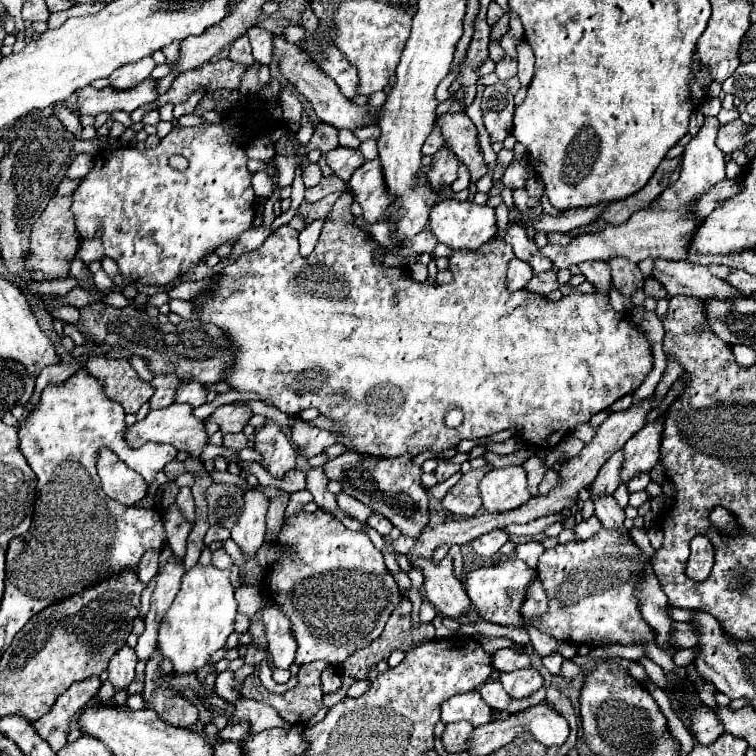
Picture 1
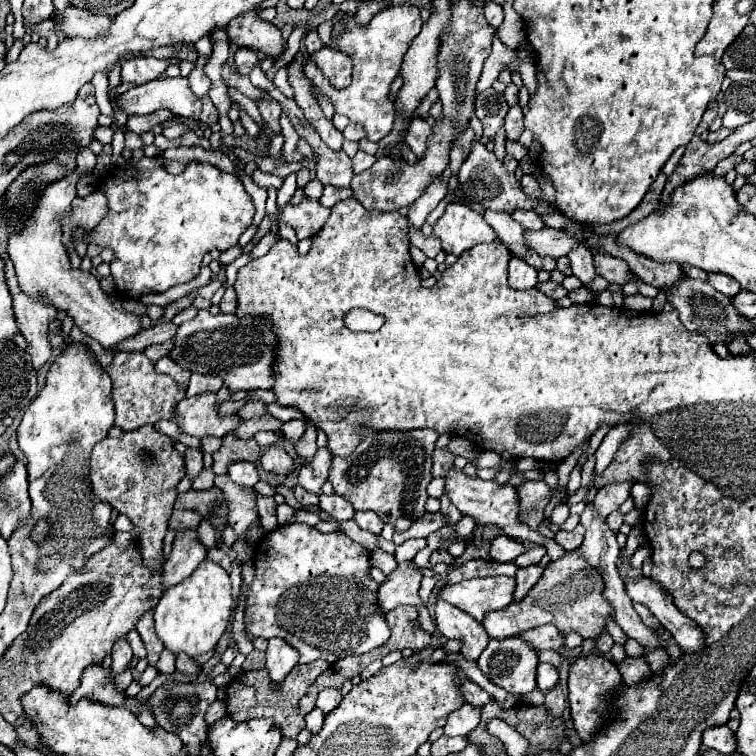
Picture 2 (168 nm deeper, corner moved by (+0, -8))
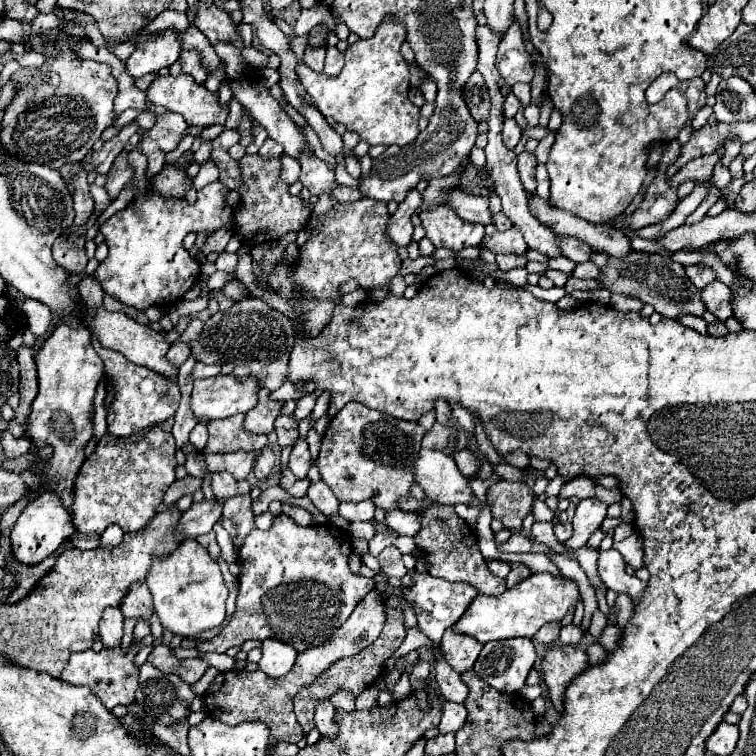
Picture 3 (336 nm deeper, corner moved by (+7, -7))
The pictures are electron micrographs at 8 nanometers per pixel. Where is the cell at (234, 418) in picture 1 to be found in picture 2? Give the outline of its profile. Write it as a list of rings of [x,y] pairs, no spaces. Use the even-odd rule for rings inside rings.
[[[247,402],[243,404],[243,408],[237,412],[239,416],[239,426],[235,428],[235,436],[239,440],[247,440],[247,438],[253,438],[255,432],[259,430],[281,430],[281,424],[277,418],[273,418],[267,410],[265,410],[265,404],[263,402]]]

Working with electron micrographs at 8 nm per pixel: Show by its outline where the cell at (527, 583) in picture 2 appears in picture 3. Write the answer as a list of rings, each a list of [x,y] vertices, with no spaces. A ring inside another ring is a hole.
[[[514,565],[512,571],[510,571],[508,577],[506,577],[506,585],[508,585],[508,587],[514,587],[516,583],[528,579],[530,575],[532,575],[532,571],[530,571],[526,565]]]

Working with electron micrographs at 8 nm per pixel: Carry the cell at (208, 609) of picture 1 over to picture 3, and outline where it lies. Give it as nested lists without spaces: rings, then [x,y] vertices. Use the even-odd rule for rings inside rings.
[[[184,539],[172,553],[152,557],[146,583],[162,625],[176,635],[192,637],[200,631],[222,625],[226,617],[228,589],[224,585],[220,567],[196,539]]]

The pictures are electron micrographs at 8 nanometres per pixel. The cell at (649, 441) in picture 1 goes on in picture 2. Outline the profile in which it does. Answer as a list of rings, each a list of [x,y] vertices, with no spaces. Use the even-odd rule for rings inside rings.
[[[625,480],[625,482],[613,482],[613,484],[607,484],[607,486],[599,488],[599,492],[593,500],[599,516],[607,518],[613,510],[617,510],[629,498],[631,486],[633,486],[633,482]]]

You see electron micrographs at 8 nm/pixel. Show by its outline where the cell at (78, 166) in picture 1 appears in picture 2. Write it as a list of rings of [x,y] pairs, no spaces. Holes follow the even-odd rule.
[[[75,168],[69,176],[57,180],[55,184],[43,190],[33,218],[27,220],[27,224],[23,224],[23,230],[19,234],[13,234],[13,238],[9,238],[7,254],[11,254],[23,292],[31,296],[37,294],[45,296],[55,308],[65,310],[85,334],[97,340],[103,348],[111,348],[121,340],[135,336],[141,330],[141,326],[139,326],[139,318],[127,312],[117,296],[109,296],[99,288],[97,278],[93,278],[89,272],[71,270],[67,250],[61,244],[59,216],[63,212],[69,212],[71,200],[77,196],[75,186],[81,178],[79,174],[81,172]]]

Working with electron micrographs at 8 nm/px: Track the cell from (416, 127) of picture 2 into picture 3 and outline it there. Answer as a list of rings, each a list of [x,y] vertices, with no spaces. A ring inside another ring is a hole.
[[[384,19],[372,39],[360,39],[346,49],[346,63],[340,75],[324,77],[306,65],[300,65],[300,83],[316,101],[316,107],[324,117],[332,117],[336,123],[346,125],[346,129],[356,131],[366,143],[404,147],[420,133],[420,107],[408,99],[410,71],[400,55],[405,40],[404,24],[396,23],[396,19]]]

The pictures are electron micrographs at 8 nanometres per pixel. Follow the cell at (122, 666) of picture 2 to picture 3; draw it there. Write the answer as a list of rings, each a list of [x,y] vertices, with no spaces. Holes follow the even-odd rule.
[[[106,607],[102,611],[100,637],[102,637],[104,647],[118,647],[120,645],[122,625],[124,625],[124,615],[118,607]]]

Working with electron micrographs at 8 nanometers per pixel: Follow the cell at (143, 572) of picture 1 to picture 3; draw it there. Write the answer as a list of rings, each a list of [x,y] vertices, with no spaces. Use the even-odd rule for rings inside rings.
[[[152,429],[140,441],[102,437],[94,453],[82,463],[72,503],[74,529],[86,537],[100,537],[104,525],[120,525],[126,533],[140,531],[156,515],[164,489],[174,483],[176,443],[172,433]]]

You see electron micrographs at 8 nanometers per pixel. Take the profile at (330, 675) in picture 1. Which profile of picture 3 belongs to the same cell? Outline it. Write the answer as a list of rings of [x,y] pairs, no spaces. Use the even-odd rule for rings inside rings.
[[[324,699],[324,701],[320,701],[316,705],[314,721],[316,721],[316,729],[320,731],[322,737],[334,739],[338,735],[338,727],[334,723],[334,715],[336,715],[336,709],[334,709],[334,705],[328,699]]]

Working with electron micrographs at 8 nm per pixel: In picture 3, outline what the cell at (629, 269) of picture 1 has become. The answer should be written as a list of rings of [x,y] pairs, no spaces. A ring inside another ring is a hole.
[[[562,237],[560,239],[560,251],[564,257],[572,259],[574,263],[584,263],[590,259],[590,253],[592,249],[588,247],[588,243],[580,241],[580,239],[574,239],[574,237]]]

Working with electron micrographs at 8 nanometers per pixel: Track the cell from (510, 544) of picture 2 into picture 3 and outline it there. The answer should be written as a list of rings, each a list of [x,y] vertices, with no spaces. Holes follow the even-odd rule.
[[[514,531],[512,537],[500,549],[506,553],[530,553],[532,551],[532,539],[520,531]]]

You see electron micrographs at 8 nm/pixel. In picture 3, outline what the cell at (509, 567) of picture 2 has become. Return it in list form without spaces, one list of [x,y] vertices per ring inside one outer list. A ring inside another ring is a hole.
[[[432,503],[430,507],[418,509],[418,517],[422,527],[414,535],[414,543],[416,547],[422,549],[424,557],[430,563],[430,569],[428,569],[430,575],[446,579],[450,583],[468,583],[482,595],[500,595],[506,591],[506,583],[488,571],[486,561],[476,545],[476,535],[466,525],[466,521],[454,513],[452,505]]]

